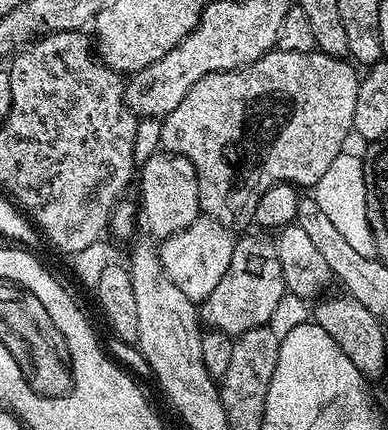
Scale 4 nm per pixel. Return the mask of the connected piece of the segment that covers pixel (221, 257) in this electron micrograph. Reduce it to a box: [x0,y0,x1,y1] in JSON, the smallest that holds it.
[160,217,234,303]

